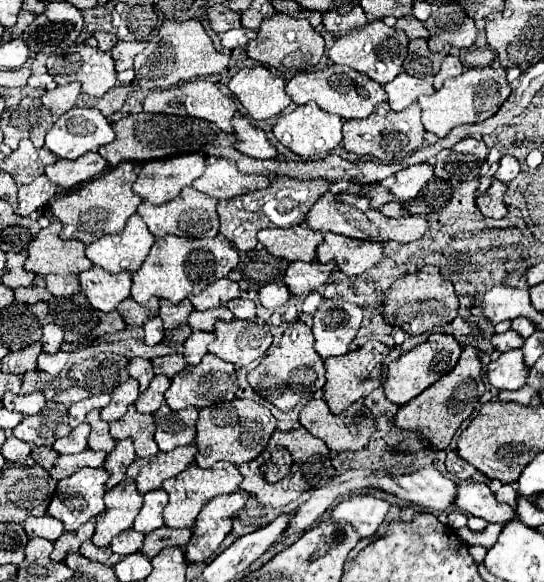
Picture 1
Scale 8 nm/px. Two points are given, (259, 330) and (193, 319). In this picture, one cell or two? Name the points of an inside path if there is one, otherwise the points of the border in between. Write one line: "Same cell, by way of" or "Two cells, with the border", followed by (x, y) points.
Two cells, with the border (213, 331), (214, 324), (216, 324), (216, 322), (228, 322)

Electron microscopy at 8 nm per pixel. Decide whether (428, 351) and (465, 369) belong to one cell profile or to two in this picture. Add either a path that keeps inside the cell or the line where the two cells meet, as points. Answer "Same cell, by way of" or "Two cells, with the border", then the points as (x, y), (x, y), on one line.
Two cells, with the border (400, 406), (407, 404), (416, 396), (422, 394), (426, 388), (432, 386), (434, 382), (440, 380), (442, 376), (448, 374), (458, 363), (463, 347)

